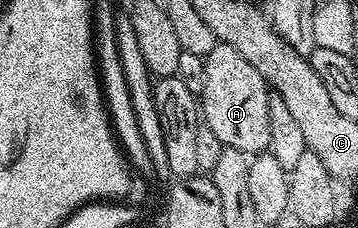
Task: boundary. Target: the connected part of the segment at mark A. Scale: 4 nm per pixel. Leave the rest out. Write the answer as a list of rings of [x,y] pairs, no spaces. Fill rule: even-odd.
[[[216,42],[215,47],[204,58],[205,73],[203,74],[203,88],[198,93],[199,109],[202,122],[211,130],[213,137],[221,141],[224,147],[232,147],[249,157],[266,152],[271,146],[269,137],[269,88],[267,82],[233,49],[233,45]]]

